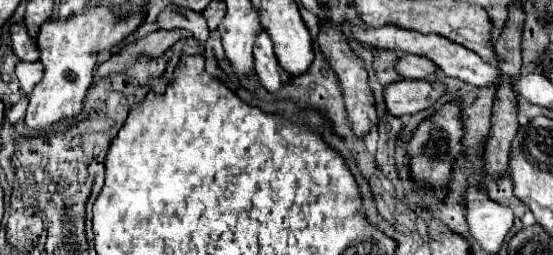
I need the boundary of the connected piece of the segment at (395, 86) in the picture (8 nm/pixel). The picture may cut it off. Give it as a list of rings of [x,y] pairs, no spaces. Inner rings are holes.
[[[400,79],[384,89],[386,111],[394,117],[404,117],[418,113],[436,103],[436,99],[446,91],[442,83],[428,79]]]

